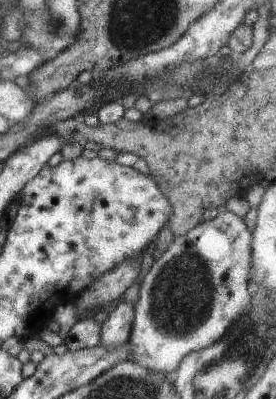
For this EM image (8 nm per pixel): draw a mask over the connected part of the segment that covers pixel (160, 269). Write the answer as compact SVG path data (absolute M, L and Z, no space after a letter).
M228 210L218 212L208 221L200 221L173 239L138 282L138 297L133 305L134 315L127 339L126 360L136 362L152 372L173 375L179 361L187 353L216 343L251 304L253 293L249 285L250 266L251 233L244 220Z

